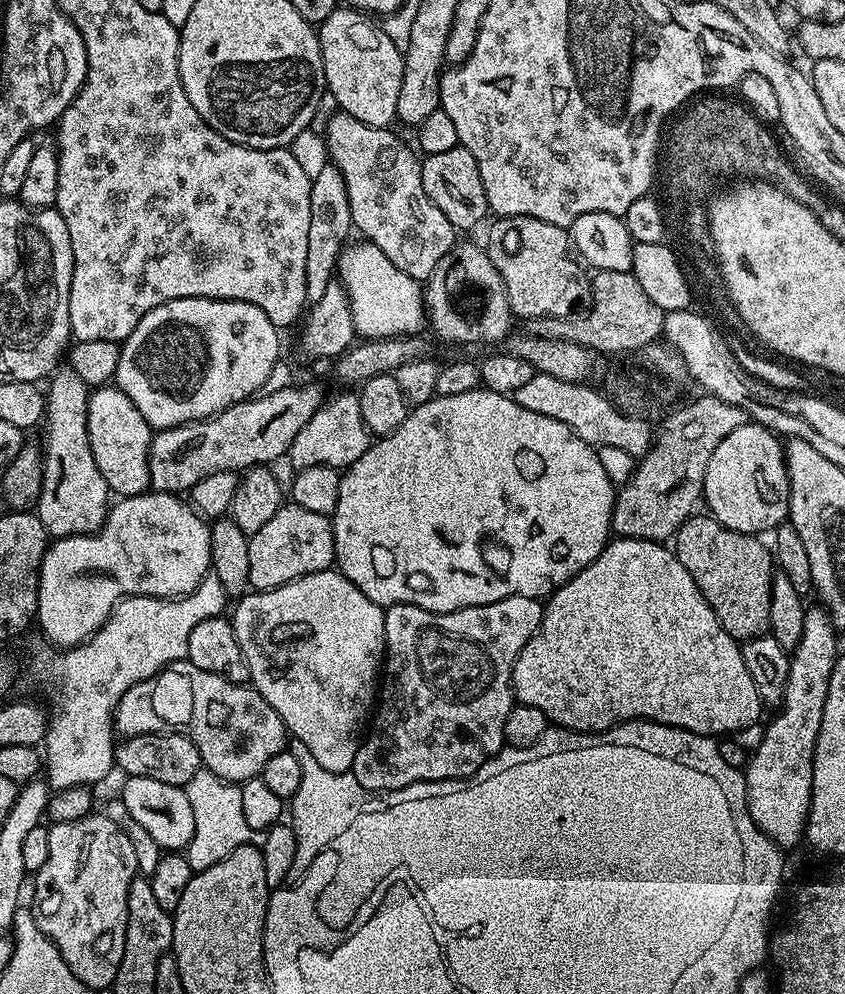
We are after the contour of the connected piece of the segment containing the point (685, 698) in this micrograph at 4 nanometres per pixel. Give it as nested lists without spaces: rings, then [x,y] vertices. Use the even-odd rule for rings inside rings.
[[[612,538],[590,566],[583,568],[574,578],[570,578],[563,586],[547,597],[544,613],[540,619],[538,630],[522,646],[518,658],[512,667],[512,695],[526,706],[538,706],[542,714],[553,725],[570,731],[597,733],[607,732],[617,724],[626,720],[653,720],[659,724],[669,724],[682,730],[690,730],[699,736],[724,738],[727,732],[740,732],[743,728],[752,728],[760,720],[762,705],[758,698],[758,690],[754,690],[754,682],[746,670],[746,662],[740,653],[741,645],[718,622],[714,610],[702,598],[702,590],[690,578],[686,566],[678,562],[675,551],[671,547],[655,540],[633,540],[631,538]]]

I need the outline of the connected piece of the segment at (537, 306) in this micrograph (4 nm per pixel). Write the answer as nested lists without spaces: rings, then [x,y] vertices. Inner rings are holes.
[[[505,216],[497,219],[495,223],[488,232],[486,251],[490,262],[494,262],[498,274],[502,276],[513,317],[522,316],[522,320],[526,322],[547,316],[563,320],[571,317],[579,309],[576,308],[579,304],[584,306],[589,303],[592,282],[585,265],[574,255],[569,229],[559,228],[550,222],[542,222],[529,216]]]

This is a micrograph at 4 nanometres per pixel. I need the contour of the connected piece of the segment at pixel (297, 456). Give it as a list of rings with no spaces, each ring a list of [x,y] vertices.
[[[344,390],[341,396],[325,399],[314,418],[298,430],[298,438],[288,448],[287,463],[293,464],[293,469],[299,470],[310,466],[330,466],[337,470],[350,467],[362,454],[366,454],[370,443],[370,433],[362,422],[362,406],[359,395],[352,390]]]

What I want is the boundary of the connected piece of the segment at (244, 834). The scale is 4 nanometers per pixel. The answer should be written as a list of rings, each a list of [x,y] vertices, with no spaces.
[[[201,770],[185,784],[184,793],[190,798],[190,810],[194,810],[194,838],[188,843],[186,855],[193,873],[206,870],[222,858],[229,856],[238,846],[253,843],[254,831],[246,824],[242,814],[241,785],[223,780],[218,774]]]

